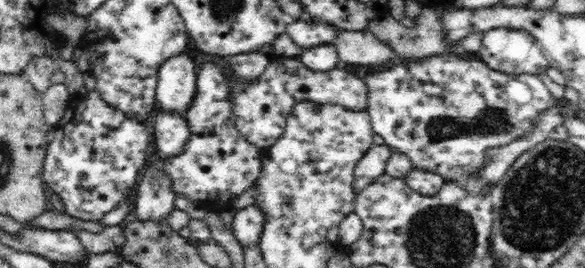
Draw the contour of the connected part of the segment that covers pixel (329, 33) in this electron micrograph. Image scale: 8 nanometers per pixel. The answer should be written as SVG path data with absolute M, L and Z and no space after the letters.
M305 19L294 20L294 23L288 24L285 33L306 50L317 45L335 45L337 36L334 26Z

